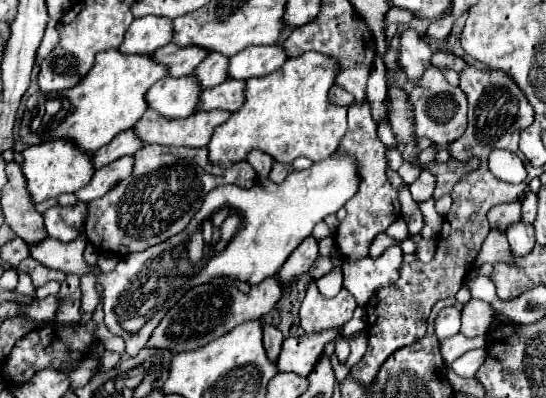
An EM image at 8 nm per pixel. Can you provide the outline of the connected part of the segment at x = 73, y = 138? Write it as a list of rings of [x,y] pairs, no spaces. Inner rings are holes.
[[[117,49],[97,53],[93,69],[77,87],[53,93],[37,91],[25,99],[19,119],[19,139],[25,147],[51,139],[67,139],[81,151],[93,153],[141,119],[147,111],[145,91],[165,75],[167,67],[149,55],[123,55]]]

